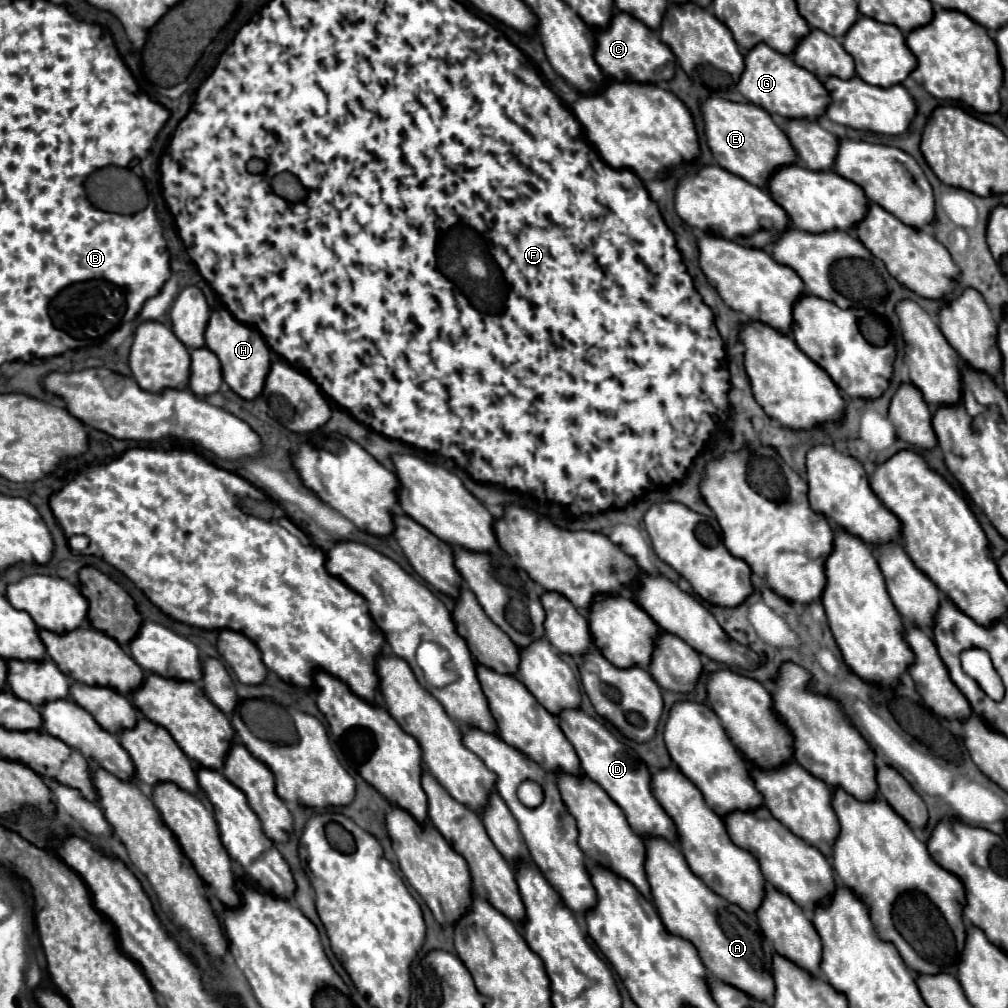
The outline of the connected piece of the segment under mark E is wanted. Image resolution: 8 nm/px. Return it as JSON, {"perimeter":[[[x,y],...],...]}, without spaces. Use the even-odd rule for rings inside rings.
{"perimeter":[[[714,95],[702,101],[702,113],[706,123],[706,139],[714,159],[720,167],[746,179],[748,183],[766,187],[766,179],[770,179],[770,171],[774,171],[774,167],[798,161],[794,151],[790,151],[790,143],[786,143],[786,135],[782,135],[782,129],[762,107],[752,103],[734,103]]]}

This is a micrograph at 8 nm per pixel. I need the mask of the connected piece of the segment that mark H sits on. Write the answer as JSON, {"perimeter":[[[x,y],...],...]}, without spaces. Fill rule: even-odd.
{"perimeter":[[[216,309],[212,311],[206,327],[206,347],[214,351],[216,357],[220,359],[224,381],[236,395],[240,395],[242,399],[256,399],[262,393],[266,371],[270,371],[270,349],[264,343],[262,335],[258,335],[258,331],[234,319],[230,311]]]}

